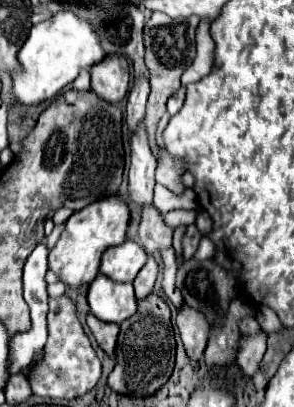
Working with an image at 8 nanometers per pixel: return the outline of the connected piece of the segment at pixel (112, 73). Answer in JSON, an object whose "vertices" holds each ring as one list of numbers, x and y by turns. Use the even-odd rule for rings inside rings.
{"vertices":[[105,57,91,67,91,89,109,103,119,103,129,91,129,65,125,57]]}

